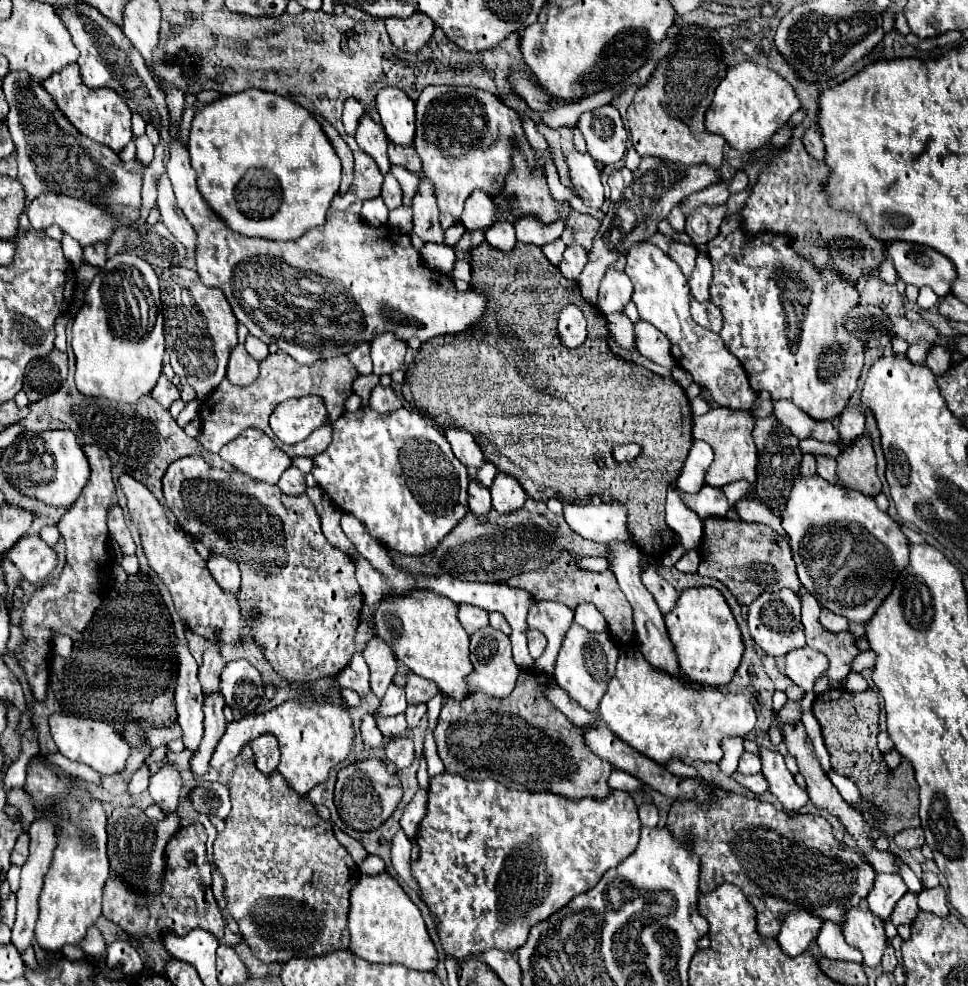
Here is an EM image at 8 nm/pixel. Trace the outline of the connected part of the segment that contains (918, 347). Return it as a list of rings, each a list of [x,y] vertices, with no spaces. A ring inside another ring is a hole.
[[[917,340],[917,342],[909,342],[909,348],[907,348],[907,360],[911,364],[925,364],[929,352],[931,352],[933,344],[927,342],[927,340]]]

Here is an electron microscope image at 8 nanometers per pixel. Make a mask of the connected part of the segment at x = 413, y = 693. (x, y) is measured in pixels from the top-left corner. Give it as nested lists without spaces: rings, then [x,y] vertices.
[[[407,672],[405,694],[407,694],[407,704],[421,704],[429,702],[437,694],[437,686],[425,678],[419,678],[413,672]]]

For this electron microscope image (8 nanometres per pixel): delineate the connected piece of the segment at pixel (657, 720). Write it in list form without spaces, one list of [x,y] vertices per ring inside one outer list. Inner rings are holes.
[[[621,646],[615,676],[611,678],[607,692],[599,704],[599,714],[607,728],[615,732],[637,752],[649,756],[657,764],[665,764],[671,758],[691,758],[701,762],[719,762],[723,758],[721,740],[729,736],[745,736],[755,726],[753,704],[735,692],[721,692],[719,688],[701,686],[691,680],[671,676],[665,670],[653,668],[635,646]]]

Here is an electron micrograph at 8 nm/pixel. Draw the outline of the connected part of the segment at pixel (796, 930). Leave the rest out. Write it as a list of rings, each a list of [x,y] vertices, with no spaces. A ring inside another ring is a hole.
[[[789,912],[777,936],[781,948],[789,956],[799,956],[817,938],[823,920],[809,912]]]

